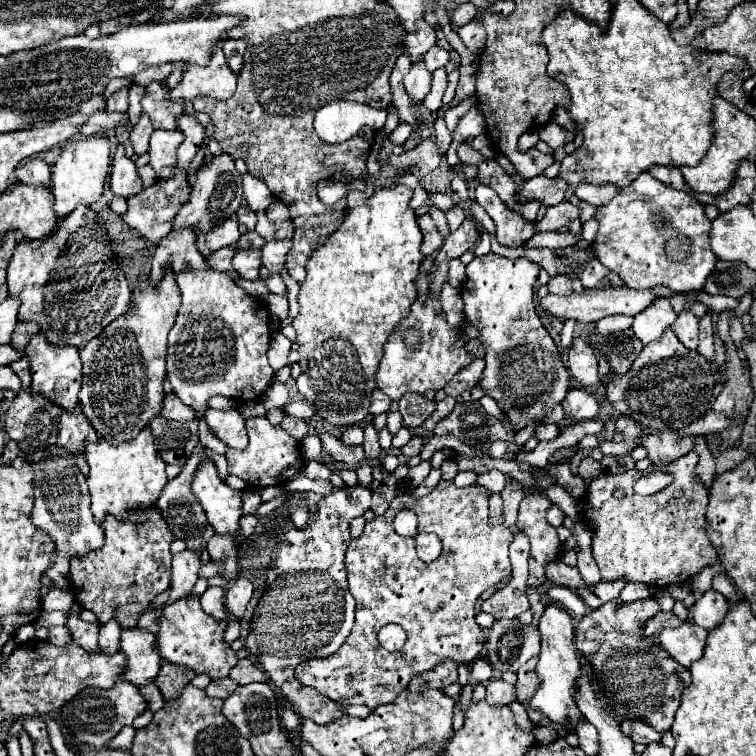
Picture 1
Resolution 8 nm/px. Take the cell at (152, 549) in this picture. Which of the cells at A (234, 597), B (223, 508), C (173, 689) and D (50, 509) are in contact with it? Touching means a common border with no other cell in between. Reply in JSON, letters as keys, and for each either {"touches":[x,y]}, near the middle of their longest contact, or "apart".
{"A":"apart","B":"apart","C":"apart","D":{"touches":[94,549]}}

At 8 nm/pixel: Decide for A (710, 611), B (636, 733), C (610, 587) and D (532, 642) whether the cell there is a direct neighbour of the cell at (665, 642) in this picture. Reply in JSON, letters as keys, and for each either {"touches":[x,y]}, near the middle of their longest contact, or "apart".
{"A":{"touches":[701,626]},"B":"apart","C":"apart","D":"apart"}

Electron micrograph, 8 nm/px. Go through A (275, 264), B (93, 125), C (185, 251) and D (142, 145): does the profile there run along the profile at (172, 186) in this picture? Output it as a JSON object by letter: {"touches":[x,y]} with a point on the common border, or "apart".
{"A":"apart","B":"apart","C":{"touches":[164,237]},"D":"apart"}

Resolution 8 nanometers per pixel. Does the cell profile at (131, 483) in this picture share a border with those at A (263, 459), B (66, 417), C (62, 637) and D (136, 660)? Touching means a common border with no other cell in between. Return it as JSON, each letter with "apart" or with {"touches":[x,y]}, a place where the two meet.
{"A":"apart","B":{"touches":[88,441]},"C":"apart","D":"apart"}

